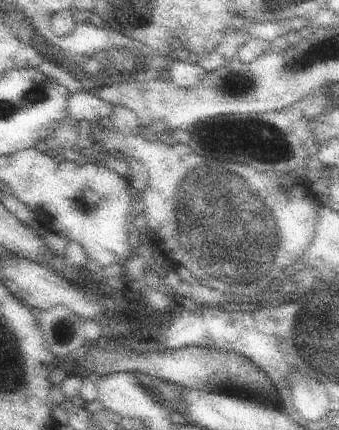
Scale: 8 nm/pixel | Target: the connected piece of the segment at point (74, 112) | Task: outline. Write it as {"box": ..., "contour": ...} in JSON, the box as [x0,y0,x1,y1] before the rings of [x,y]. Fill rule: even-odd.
{"box":[67,92,113,122],"contour":[[[75,92],[69,96],[67,102],[67,110],[69,116],[73,116],[75,120],[83,122],[97,122],[97,120],[105,120],[113,116],[113,106],[107,104],[105,100],[93,96],[91,92]]]}

